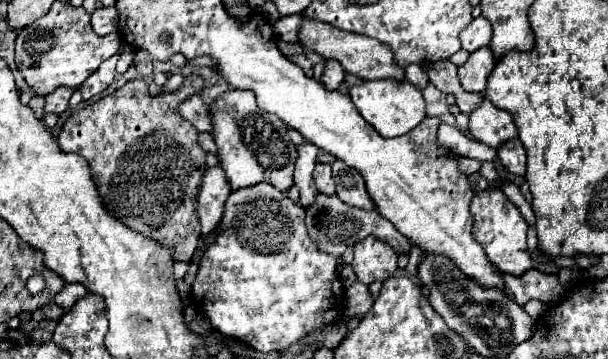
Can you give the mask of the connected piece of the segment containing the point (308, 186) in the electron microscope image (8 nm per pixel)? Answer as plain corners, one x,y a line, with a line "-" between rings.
305,141
301,145
297,145
297,161
295,161
295,185
301,191
301,207
307,207
309,203
313,203
313,197
317,195
315,183
313,183
313,167
315,167
315,159
317,159
319,149

